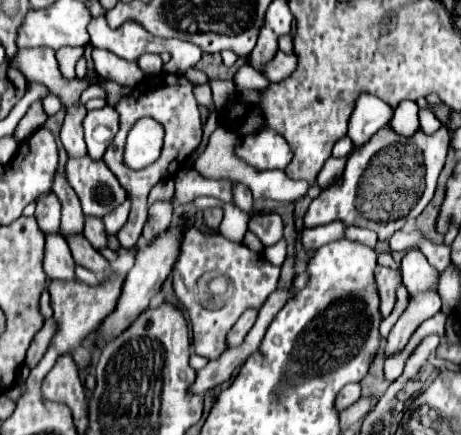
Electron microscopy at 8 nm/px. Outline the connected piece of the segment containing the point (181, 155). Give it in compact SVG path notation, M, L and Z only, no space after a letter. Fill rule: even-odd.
M162 72L158 76L142 80L136 88L132 88L132 92L128 96L124 96L116 104L116 112L120 114L120 130L114 136L114 140L108 146L108 150L106 150L102 160L114 172L114 176L124 186L124 190L128 192L128 198L132 202L128 222L124 224L122 232L118 232L118 238L120 238L120 244L124 248L134 248L138 238L142 236L142 228L144 228L144 224L148 220L146 196L148 196L150 188L156 186L160 180L164 180L168 176L172 178L180 170L180 166L186 164L190 154L198 148L198 144L202 142L202 118L200 118L198 102L196 102L196 96L194 96L194 84L186 76L168 74L168 72ZM142 116L150 116L150 118L158 120L164 126L164 130L166 130L164 148L162 148L162 156L160 156L158 162L154 162L154 164L150 164L150 166L146 166L142 170L130 170L122 162L122 148L124 148L124 140L126 140L126 134L128 134L130 126L134 124L134 120L138 120Z

